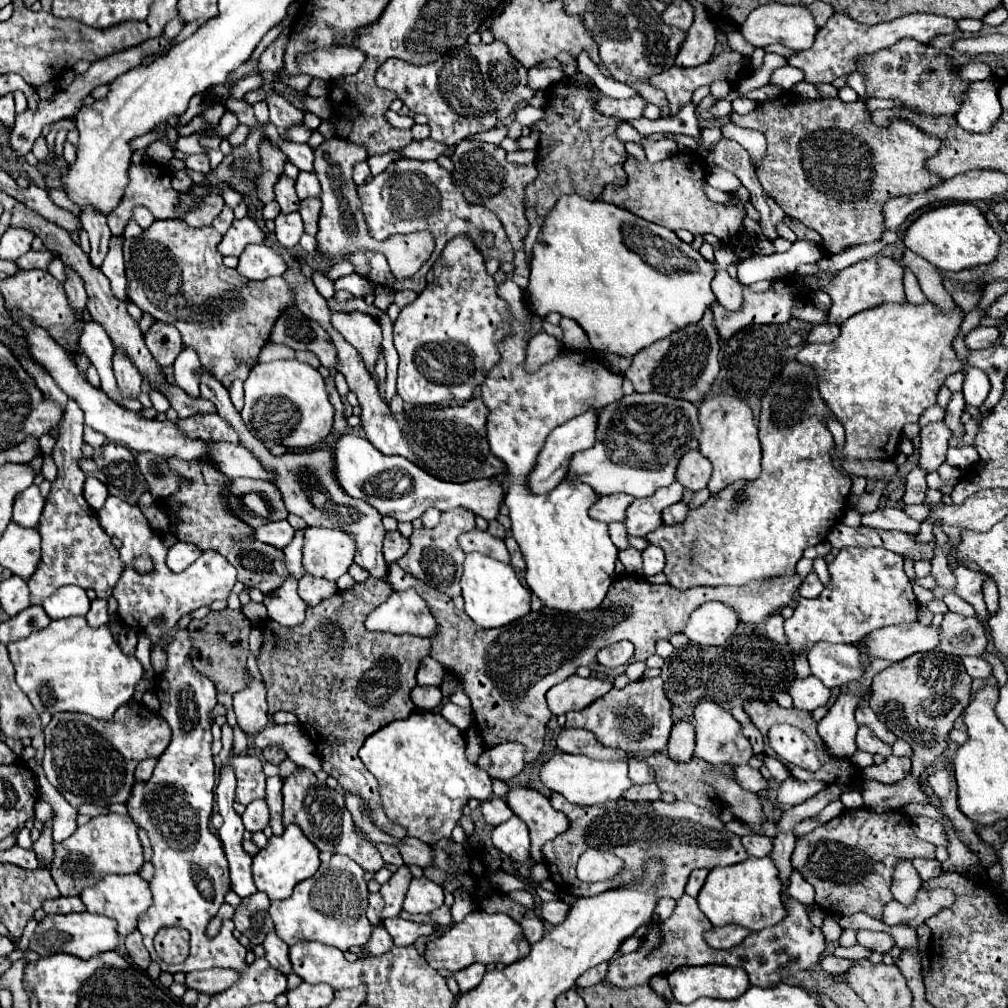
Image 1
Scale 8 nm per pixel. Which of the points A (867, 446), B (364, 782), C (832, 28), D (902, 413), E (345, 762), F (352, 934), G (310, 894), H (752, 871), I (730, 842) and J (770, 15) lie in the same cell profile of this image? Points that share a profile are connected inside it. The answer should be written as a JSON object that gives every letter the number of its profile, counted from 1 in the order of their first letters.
{"A":1,"B":2,"C":3,"D":1,"E":2,"F":4,"G":4,"H":5,"I":6,"J":7}

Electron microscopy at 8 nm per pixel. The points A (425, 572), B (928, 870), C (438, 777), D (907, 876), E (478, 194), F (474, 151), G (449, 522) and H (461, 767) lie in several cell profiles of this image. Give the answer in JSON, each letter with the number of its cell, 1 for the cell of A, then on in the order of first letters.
{"A":1,"B":2,"C":3,"D":4,"E":5,"F":5,"G":1,"H":3}

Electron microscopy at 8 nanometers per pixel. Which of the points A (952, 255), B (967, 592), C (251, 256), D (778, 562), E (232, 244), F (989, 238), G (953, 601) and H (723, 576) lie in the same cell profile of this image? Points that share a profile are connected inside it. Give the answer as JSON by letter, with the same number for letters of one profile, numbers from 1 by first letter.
{"A":1,"B":2,"C":3,"D":4,"E":5,"F":1,"G":6,"H":4}

